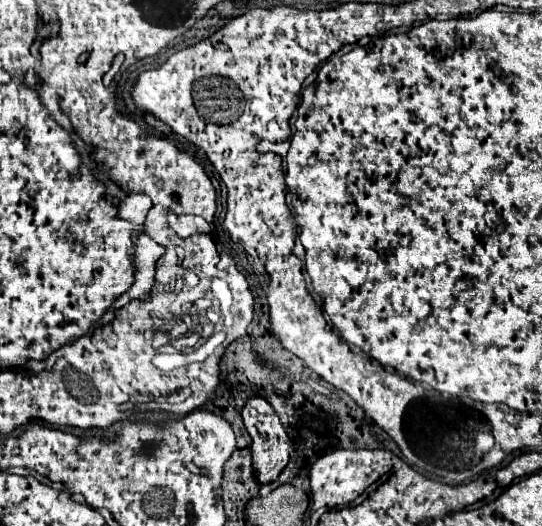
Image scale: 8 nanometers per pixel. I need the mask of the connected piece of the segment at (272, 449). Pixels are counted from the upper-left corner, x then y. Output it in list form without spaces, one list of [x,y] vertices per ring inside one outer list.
[[[262,397],[250,399],[246,403],[246,407],[242,409],[242,417],[244,417],[246,431],[252,437],[252,467],[254,467],[254,473],[256,473],[260,483],[270,483],[270,481],[274,481],[280,475],[280,471],[288,463],[288,457],[290,457],[290,437],[286,435],[282,423],[278,421],[276,411]]]

